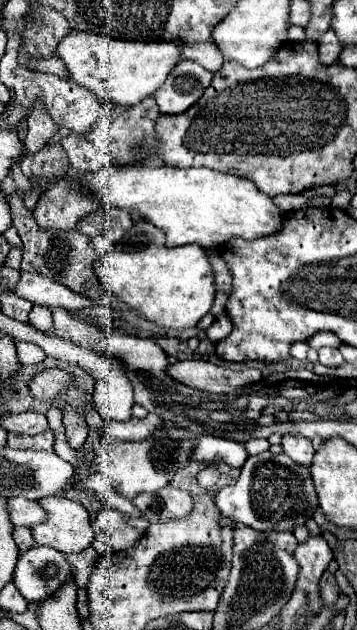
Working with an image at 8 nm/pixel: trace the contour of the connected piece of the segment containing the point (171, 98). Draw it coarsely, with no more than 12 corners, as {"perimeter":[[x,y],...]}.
{"perimeter":[[182,59],[154,93],[164,115],[192,107],[212,73]]}

